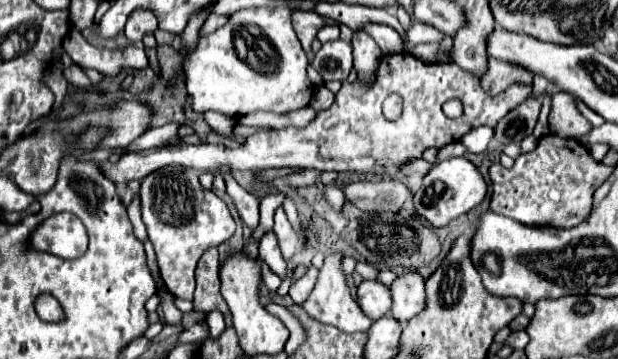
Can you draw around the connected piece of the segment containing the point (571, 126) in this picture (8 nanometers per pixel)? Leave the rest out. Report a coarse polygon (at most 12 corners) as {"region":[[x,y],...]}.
{"region":[[553,94],[549,128],[579,140],[593,126],[571,94]]}

